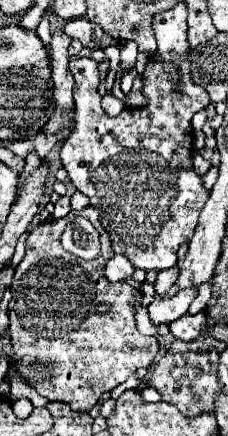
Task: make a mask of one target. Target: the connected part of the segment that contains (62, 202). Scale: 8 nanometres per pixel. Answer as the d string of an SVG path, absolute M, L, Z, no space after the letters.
M65 195L65 197L59 197L59 199L57 199L55 211L51 213L51 217L53 217L53 219L57 219L57 217L61 219L61 217L65 217L69 211L71 211L71 205L69 205L69 197Z

